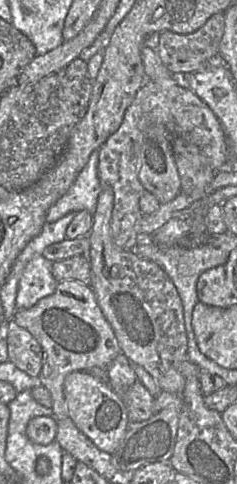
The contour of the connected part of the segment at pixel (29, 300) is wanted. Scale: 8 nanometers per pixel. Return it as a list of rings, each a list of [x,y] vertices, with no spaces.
[[[42,255],[34,256],[23,270],[16,296],[17,310],[28,309],[51,295],[58,284],[52,274],[53,262]]]

